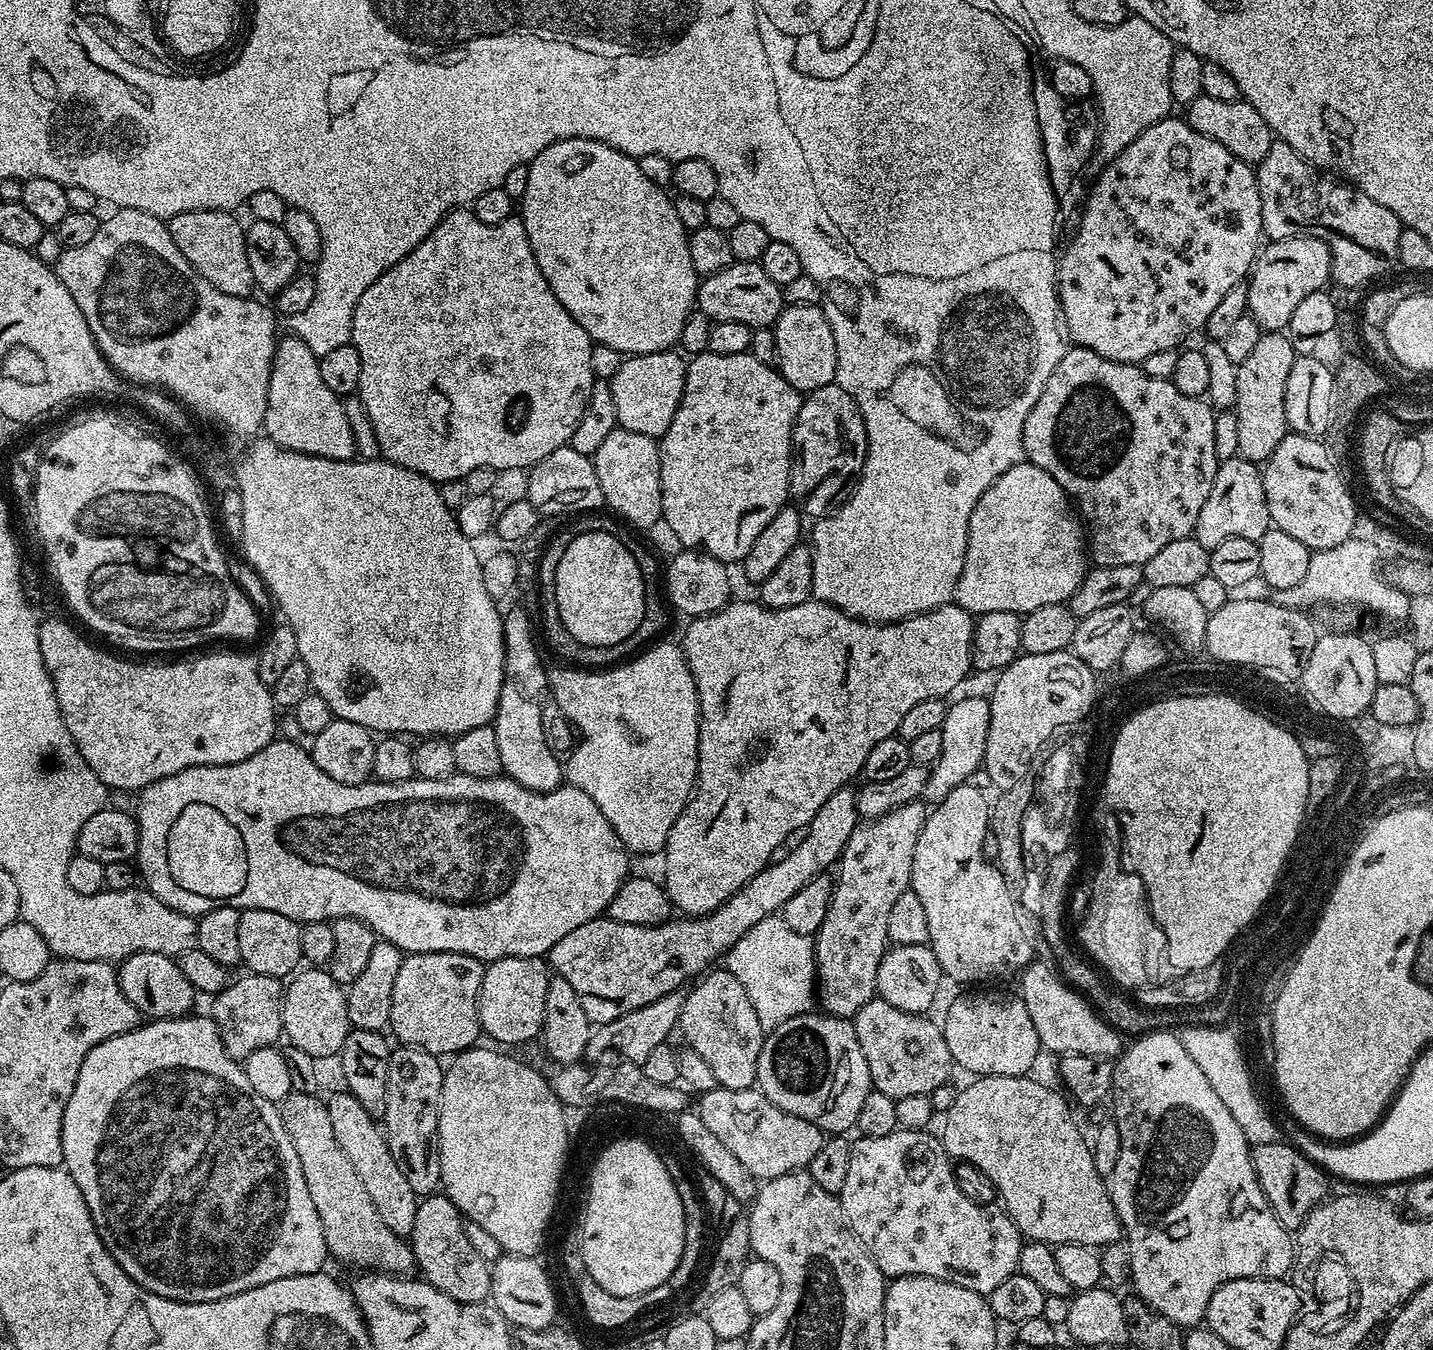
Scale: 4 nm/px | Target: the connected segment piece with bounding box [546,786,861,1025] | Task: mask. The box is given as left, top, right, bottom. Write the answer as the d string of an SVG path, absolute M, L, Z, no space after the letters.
M852 786L839 788L837 792L830 794L830 798L822 802L822 810L814 814L806 831L801 835L805 836L801 838L800 845L789 856L781 855L773 859L753 880L742 885L723 906L709 912L708 915L680 918L684 920L669 918L665 924L643 924L642 926L614 922L607 918L591 920L578 926L578 930L570 930L566 938L554 942L546 957L551 971L557 976L566 978L566 982L570 982L572 989L578 993L578 1002L582 1002L582 1010L586 1010L586 1018L592 1021L593 1025L614 1022L614 1018L622 1018L622 1014L630 1014L630 1010L650 1006L650 1002L658 1002L658 998L683 989L689 981L699 977L705 969L712 966L707 964L714 963L719 956L721 959L728 953L734 946L734 942L738 942L738 938L746 934L746 930L758 926L762 918L777 915L784 904L790 902L790 898L794 898L794 894L802 890L802 886L806 886L806 882L810 882L815 876L827 873L828 867L832 868L839 861L847 840L861 819L856 805L856 794L857 789Z

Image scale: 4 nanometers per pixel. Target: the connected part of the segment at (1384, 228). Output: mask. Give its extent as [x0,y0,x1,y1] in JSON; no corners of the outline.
[1255,139,1401,289]

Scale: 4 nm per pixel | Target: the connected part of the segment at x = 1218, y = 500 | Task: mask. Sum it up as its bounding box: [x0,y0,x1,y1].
[1194,454,1269,550]

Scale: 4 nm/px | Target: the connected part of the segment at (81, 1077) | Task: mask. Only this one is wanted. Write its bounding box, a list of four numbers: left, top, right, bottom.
[62,1015,329,1304]

